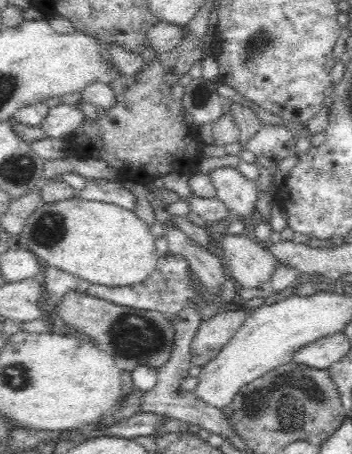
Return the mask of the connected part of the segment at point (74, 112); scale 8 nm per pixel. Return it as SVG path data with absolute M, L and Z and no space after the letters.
M61 103L49 109L40 127L49 138L60 138L61 140L71 137L82 127L87 116L77 105Z

